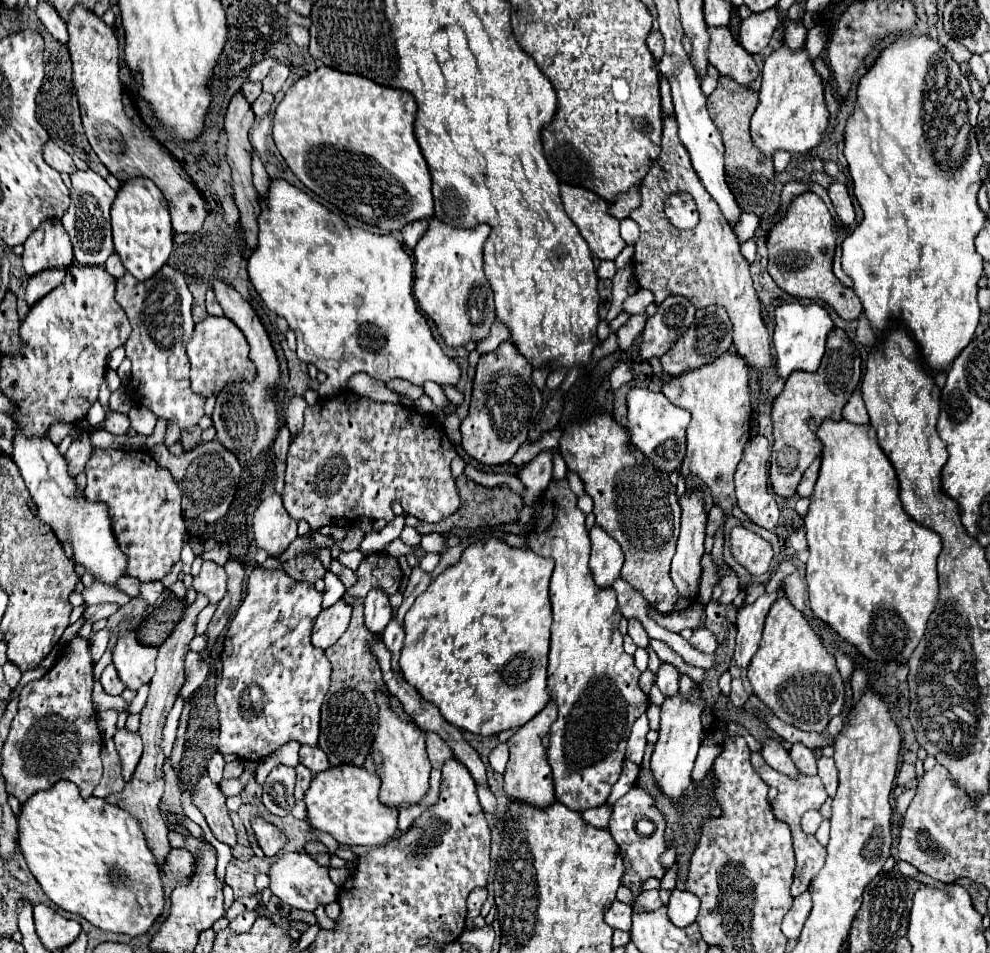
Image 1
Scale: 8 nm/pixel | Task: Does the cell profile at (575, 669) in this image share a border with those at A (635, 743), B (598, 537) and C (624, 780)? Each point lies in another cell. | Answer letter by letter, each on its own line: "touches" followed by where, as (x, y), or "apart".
A: touches (629, 733)
B: touches (589, 565)
C: touches (615, 781)

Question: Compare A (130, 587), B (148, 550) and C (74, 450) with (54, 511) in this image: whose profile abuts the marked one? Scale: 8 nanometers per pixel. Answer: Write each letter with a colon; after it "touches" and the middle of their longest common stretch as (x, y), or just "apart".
A: touches (118, 580)
B: touches (110, 527)
C: touches (68, 468)

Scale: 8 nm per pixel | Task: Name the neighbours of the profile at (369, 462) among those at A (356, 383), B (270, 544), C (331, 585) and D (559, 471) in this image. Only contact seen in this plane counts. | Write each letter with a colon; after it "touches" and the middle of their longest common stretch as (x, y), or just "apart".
A: touches (372, 399)
B: touches (286, 510)
C: apart
D: apart

